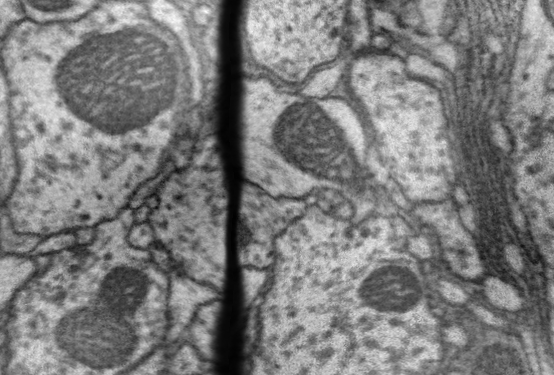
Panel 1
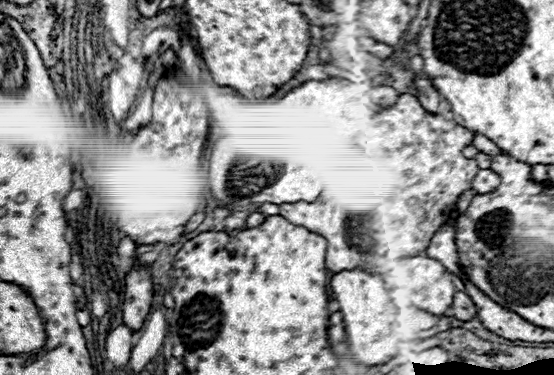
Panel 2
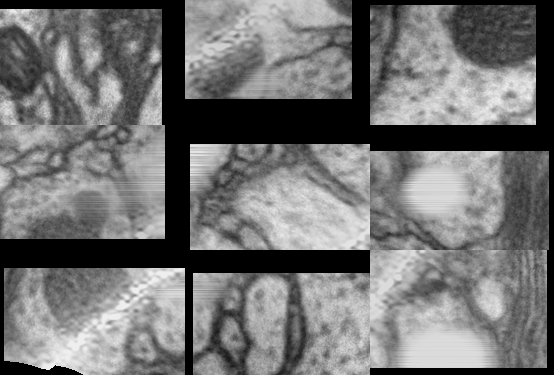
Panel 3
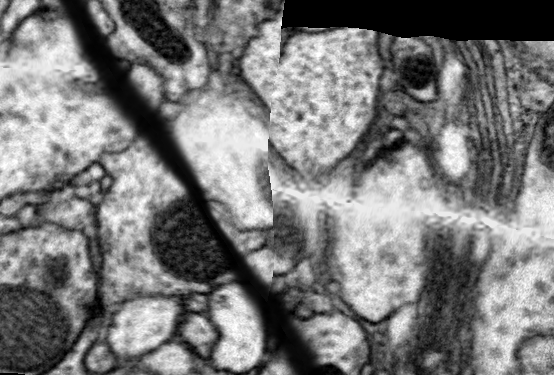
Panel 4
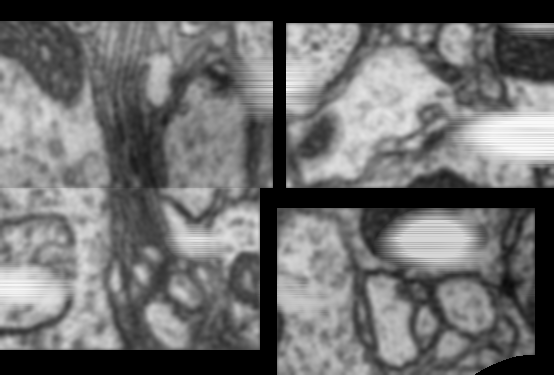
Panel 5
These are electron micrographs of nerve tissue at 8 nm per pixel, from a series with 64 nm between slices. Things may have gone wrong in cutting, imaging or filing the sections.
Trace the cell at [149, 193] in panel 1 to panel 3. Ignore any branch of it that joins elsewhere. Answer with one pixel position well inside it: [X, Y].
[110, 127]

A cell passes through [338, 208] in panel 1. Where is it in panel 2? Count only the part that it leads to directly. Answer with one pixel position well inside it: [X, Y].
[237, 221]

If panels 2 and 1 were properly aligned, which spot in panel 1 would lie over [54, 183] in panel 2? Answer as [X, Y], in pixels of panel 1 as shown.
[520, 114]

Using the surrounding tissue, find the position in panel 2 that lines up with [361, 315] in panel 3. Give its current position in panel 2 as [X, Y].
[253, 323]

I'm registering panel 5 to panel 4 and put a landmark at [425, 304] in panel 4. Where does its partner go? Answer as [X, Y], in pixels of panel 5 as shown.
[150, 197]

